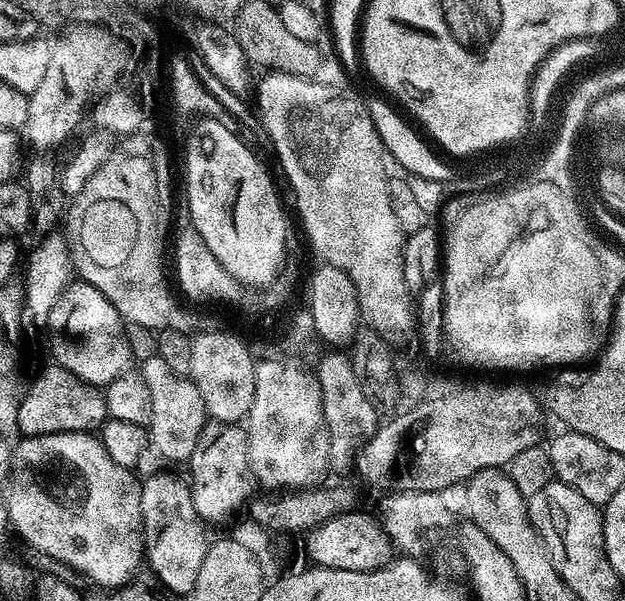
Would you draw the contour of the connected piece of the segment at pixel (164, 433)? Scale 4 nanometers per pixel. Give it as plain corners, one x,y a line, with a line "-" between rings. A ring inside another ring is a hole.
156,353
141,363
141,374
145,385
149,388
151,404
153,404
153,421
149,428
149,443
167,459
190,460
193,449
197,449
197,437
201,437
201,429
209,422
205,409
205,397
201,397
201,389
190,377
173,373
165,361

